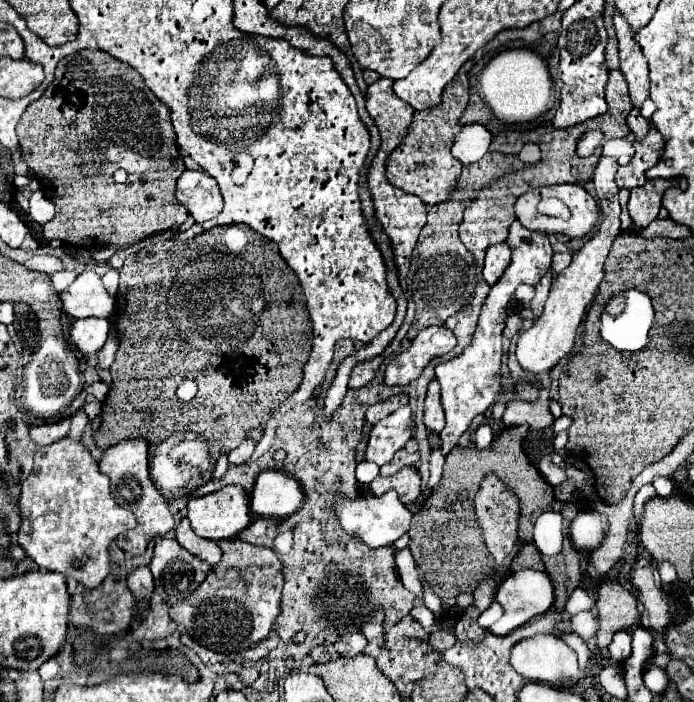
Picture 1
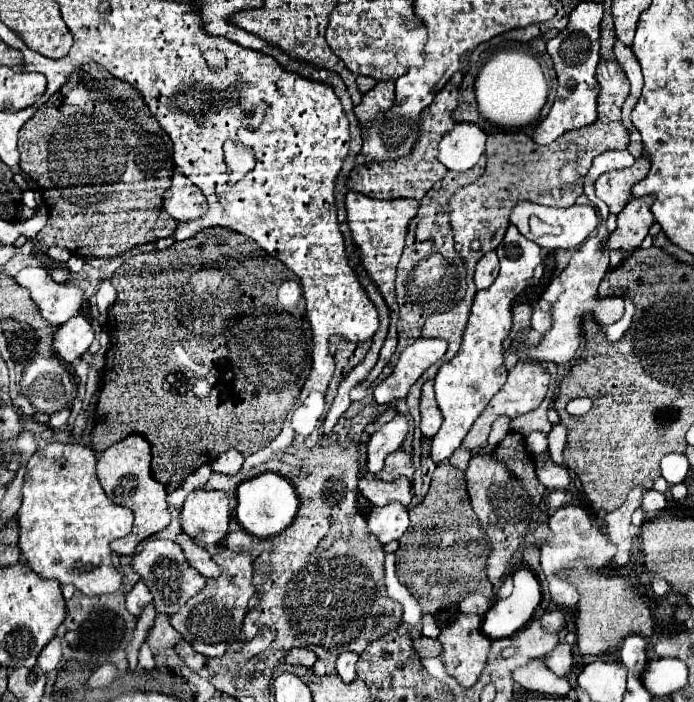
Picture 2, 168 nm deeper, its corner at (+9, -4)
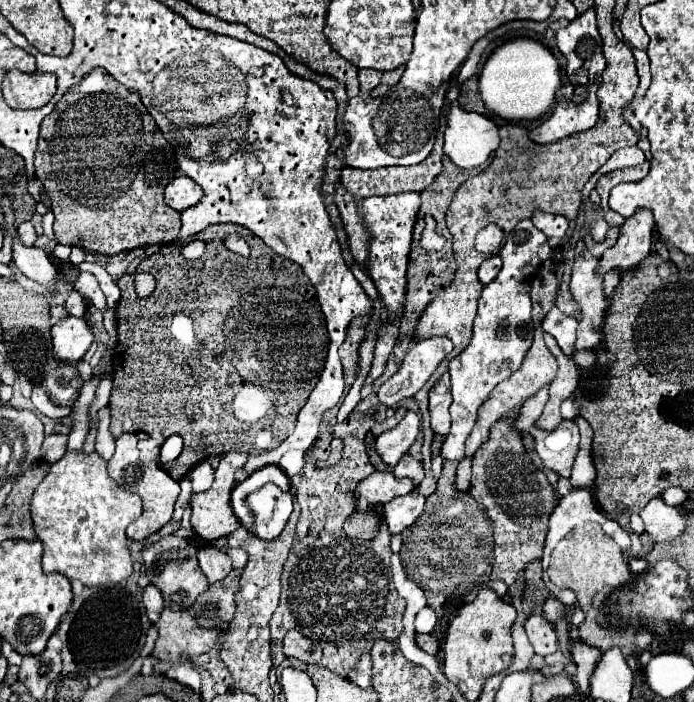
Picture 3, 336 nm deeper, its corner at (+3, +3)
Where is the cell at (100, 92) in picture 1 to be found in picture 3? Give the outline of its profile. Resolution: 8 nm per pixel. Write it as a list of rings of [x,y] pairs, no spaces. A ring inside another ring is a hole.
[[[99,67],[71,87],[71,91],[67,91],[43,119],[39,147],[35,153],[35,171],[55,213],[53,231],[57,243],[103,255],[117,255],[135,247],[171,243],[179,237],[181,213],[167,207],[163,199],[167,183],[171,183],[177,175],[175,149],[151,123],[153,117],[141,103],[139,95],[123,87],[113,75],[107,75],[107,71]]]

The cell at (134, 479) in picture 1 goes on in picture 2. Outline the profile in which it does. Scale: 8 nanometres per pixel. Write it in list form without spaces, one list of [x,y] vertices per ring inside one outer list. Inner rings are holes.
[[[131,434],[129,438],[109,446],[99,456],[99,462],[97,462],[97,476],[99,476],[99,482],[101,482],[103,490],[107,492],[107,496],[115,504],[129,508],[135,514],[133,530],[125,538],[111,542],[111,550],[121,556],[131,556],[139,542],[143,542],[145,538],[167,528],[167,524],[171,520],[169,506],[165,502],[165,498],[167,498],[165,486],[151,476],[149,462],[151,462],[151,446],[149,446],[149,442],[145,442],[145,438],[139,438],[137,434]]]

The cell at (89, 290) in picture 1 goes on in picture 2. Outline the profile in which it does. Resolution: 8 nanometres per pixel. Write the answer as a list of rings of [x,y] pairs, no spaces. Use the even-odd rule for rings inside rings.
[[[27,266],[15,276],[15,282],[29,290],[31,298],[39,306],[41,316],[53,326],[59,326],[67,322],[73,314],[81,312],[83,290],[73,282],[53,282],[47,268]]]

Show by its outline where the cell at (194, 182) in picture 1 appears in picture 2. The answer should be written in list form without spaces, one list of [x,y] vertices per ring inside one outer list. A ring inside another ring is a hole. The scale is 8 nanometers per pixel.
[[[181,172],[171,178],[171,188],[163,194],[161,208],[177,222],[187,222],[189,218],[199,218],[207,210],[207,200],[193,182],[189,182]]]

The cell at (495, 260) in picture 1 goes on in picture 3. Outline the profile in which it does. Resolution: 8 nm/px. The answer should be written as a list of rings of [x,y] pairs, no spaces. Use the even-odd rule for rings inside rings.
[[[491,255],[487,261],[481,263],[481,267],[479,267],[479,271],[477,271],[477,273],[479,273],[479,281],[481,281],[483,285],[491,283],[491,281],[497,277],[499,269],[501,269],[501,257],[499,257],[499,255]]]

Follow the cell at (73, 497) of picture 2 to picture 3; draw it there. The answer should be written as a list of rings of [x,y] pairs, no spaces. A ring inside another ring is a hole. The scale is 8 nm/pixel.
[[[67,451],[53,463],[31,499],[31,517],[37,539],[43,543],[43,571],[61,573],[93,587],[101,583],[121,583],[133,571],[127,549],[125,527],[139,519],[141,499],[119,487],[107,475],[103,457],[83,451]]]

